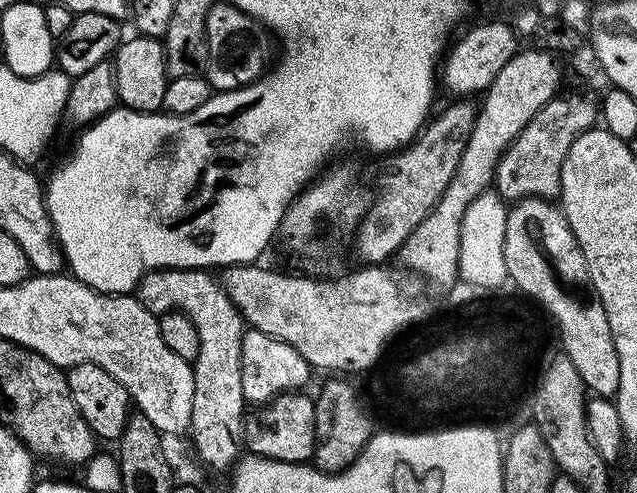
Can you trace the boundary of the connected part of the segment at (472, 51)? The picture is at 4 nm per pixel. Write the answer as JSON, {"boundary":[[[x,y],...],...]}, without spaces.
{"boundary":[[[495,20],[475,25],[450,45],[439,74],[442,87],[444,84],[453,92],[452,95],[461,98],[473,96],[475,92],[476,94],[485,92],[505,63],[520,51],[519,39],[521,38],[518,31],[508,21],[505,23]]]}

